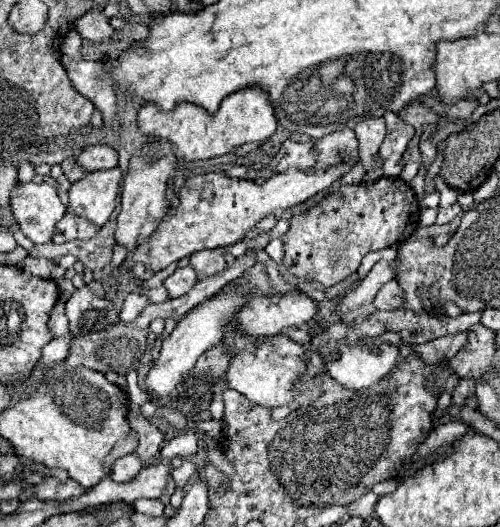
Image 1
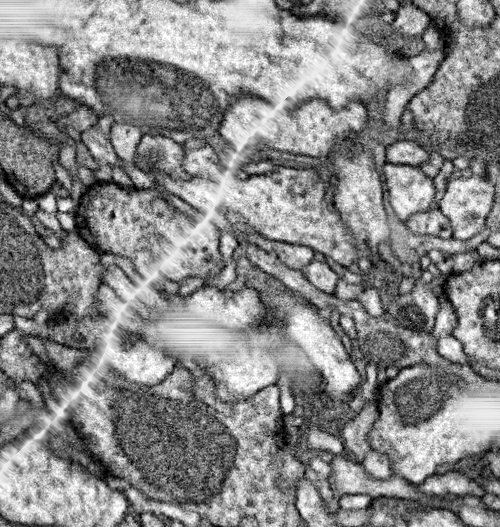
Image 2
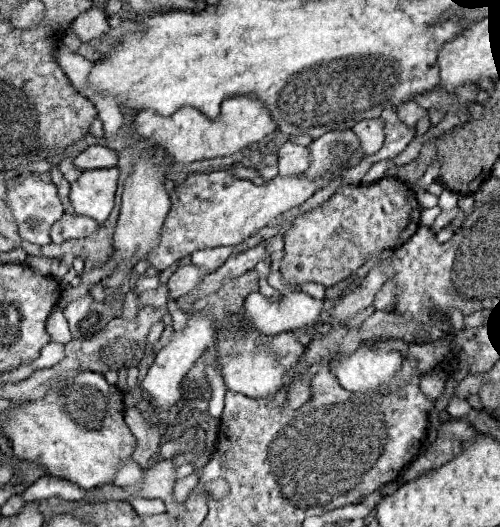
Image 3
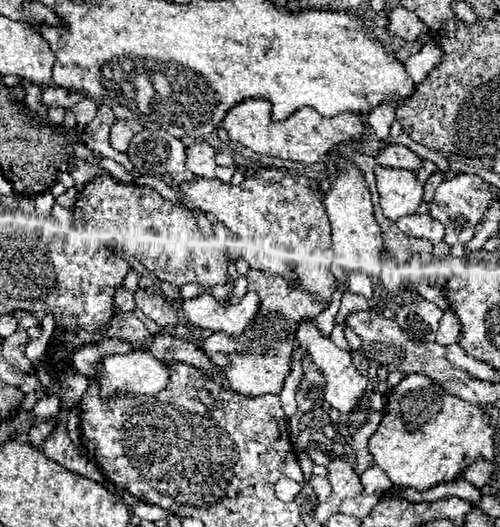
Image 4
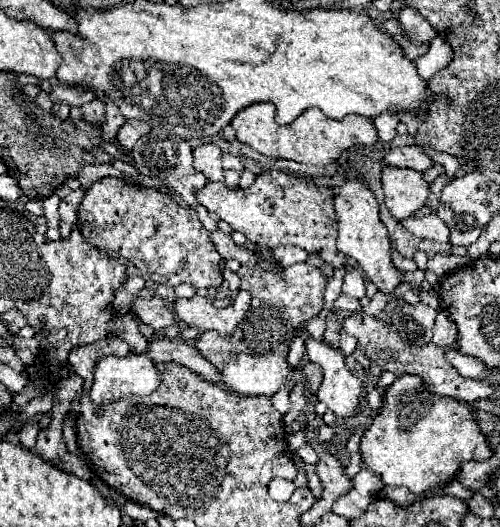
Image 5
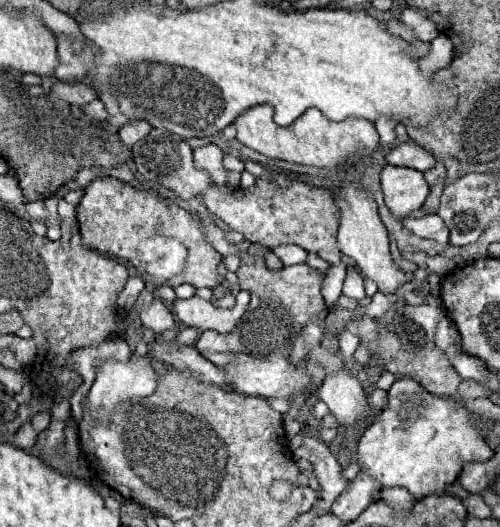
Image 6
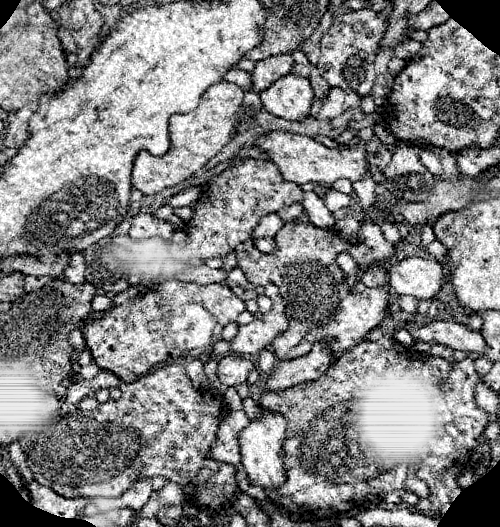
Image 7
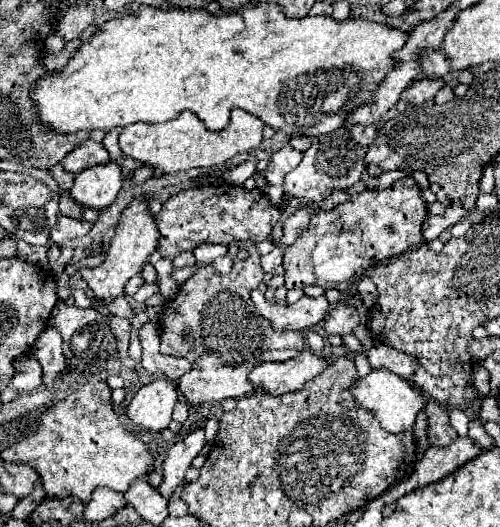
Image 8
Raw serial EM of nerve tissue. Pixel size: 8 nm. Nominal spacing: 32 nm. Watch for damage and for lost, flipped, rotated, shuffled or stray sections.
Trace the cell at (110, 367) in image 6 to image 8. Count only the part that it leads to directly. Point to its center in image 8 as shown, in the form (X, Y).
(391, 400)

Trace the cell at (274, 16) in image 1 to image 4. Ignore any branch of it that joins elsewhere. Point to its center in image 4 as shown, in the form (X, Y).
(176, 67)

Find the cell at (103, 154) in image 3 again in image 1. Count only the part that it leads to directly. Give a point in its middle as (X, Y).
(97, 158)

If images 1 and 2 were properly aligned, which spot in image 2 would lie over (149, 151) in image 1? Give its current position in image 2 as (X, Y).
(354, 146)

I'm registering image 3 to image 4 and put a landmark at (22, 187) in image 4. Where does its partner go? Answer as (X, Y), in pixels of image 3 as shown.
(471, 188)

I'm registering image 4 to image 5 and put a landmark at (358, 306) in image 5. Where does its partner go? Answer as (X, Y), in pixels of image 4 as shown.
(364, 307)

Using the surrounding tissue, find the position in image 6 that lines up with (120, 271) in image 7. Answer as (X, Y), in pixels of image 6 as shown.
(161, 168)

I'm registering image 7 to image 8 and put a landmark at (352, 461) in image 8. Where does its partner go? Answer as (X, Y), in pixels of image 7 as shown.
(337, 469)

